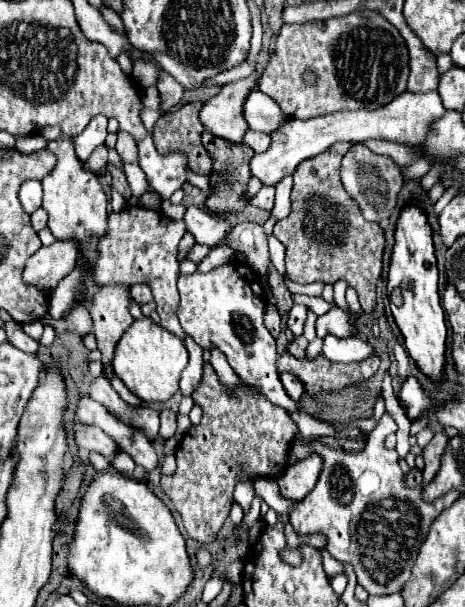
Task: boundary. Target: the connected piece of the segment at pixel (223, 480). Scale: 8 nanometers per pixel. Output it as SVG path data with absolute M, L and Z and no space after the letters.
M211 364L203 366L203 378L191 398L203 410L201 424L183 436L175 452L177 472L163 476L161 486L181 514L187 534L207 544L215 540L217 530L229 516L233 488L239 480L247 480L247 474L265 478L281 476L297 426L283 408L277 408L249 386L241 386L235 396L227 394Z

